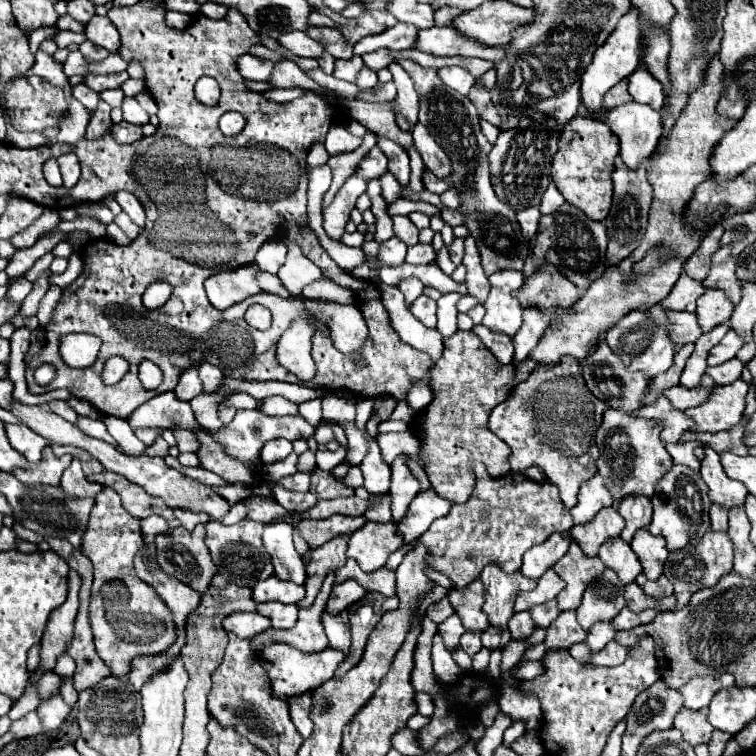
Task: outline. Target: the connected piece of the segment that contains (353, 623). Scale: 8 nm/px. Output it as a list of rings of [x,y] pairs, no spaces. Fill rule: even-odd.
[[[368,592],[362,600],[354,602],[348,612],[350,612],[350,632],[352,632],[352,646],[350,646],[350,654],[344,658],[344,662],[340,662],[340,666],[334,672],[334,678],[344,678],[344,674],[356,666],[356,662],[360,662],[364,646],[366,646],[366,638],[372,632],[372,628],[376,626],[376,622],[382,618],[382,614],[386,610],[396,608],[396,596],[386,598],[382,594],[372,594]]]

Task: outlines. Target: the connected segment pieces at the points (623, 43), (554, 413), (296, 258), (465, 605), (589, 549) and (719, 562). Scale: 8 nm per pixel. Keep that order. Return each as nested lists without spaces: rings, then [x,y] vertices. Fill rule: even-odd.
[[[624,14],[620,18],[616,30],[608,36],[608,40],[600,48],[596,48],[596,52],[592,56],[592,62],[584,70],[580,94],[582,94],[582,104],[586,106],[586,110],[590,114],[596,114],[600,110],[602,100],[604,100],[604,94],[614,84],[618,84],[620,80],[624,80],[628,74],[632,74],[632,70],[636,70],[640,66],[640,54],[638,54],[638,48],[640,48],[640,32],[636,30],[636,26],[638,26],[636,14]]]
[[[566,356],[558,364],[536,364],[528,380],[514,386],[512,394],[490,412],[488,428],[512,448],[512,472],[540,466],[548,480],[558,486],[564,506],[572,508],[578,502],[580,484],[598,472],[594,456],[598,458],[600,452],[594,444],[594,434],[600,428],[606,408],[588,390],[580,362]]]
[[[280,236],[280,240],[284,240],[289,251],[277,276],[290,294],[300,295],[306,285],[317,281],[323,274],[312,261],[304,256],[296,243],[290,243],[290,238]]]
[[[480,578],[470,582],[466,588],[452,588],[448,592],[448,600],[456,614],[462,618],[466,630],[482,632],[488,626],[488,618],[482,612],[484,604],[484,584]]]
[[[606,506],[590,522],[574,526],[570,534],[580,544],[584,554],[596,556],[604,540],[620,536],[622,530],[624,530],[624,518],[620,516],[620,512],[614,506]]]
[[[708,530],[694,548],[672,550],[668,554],[668,560],[664,562],[664,576],[674,584],[674,594],[678,598],[676,608],[684,608],[688,598],[696,590],[714,586],[722,574],[728,574],[732,570],[732,558],[734,558],[734,546],[732,546],[728,532],[724,532],[724,530],[720,530],[720,532]]]

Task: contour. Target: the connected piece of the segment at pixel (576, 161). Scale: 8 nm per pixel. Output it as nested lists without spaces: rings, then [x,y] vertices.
[[[576,116],[562,128],[558,152],[552,160],[552,180],[568,204],[582,210],[590,220],[604,220],[610,210],[612,200],[612,180],[610,172],[614,158],[618,154],[618,138],[608,130],[608,126],[596,118]]]

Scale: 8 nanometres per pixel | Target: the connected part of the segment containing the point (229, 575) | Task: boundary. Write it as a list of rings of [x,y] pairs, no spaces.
[[[244,518],[232,526],[224,526],[220,522],[206,524],[206,546],[214,564],[218,566],[218,574],[222,574],[228,582],[252,588],[258,580],[264,580],[274,572],[268,552],[262,546],[262,528],[262,522],[254,522],[250,518]]]

